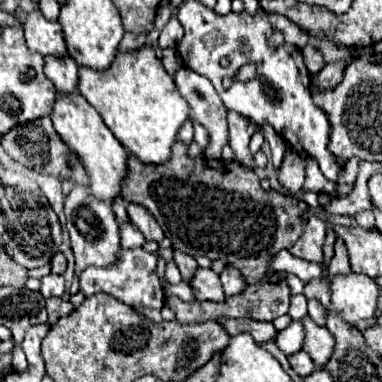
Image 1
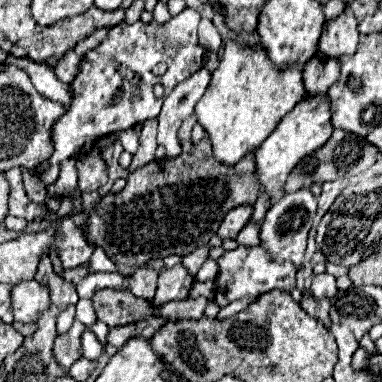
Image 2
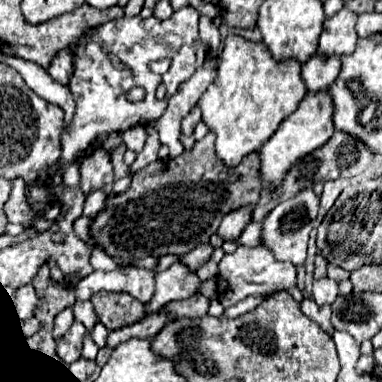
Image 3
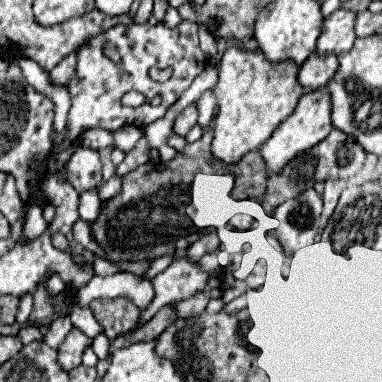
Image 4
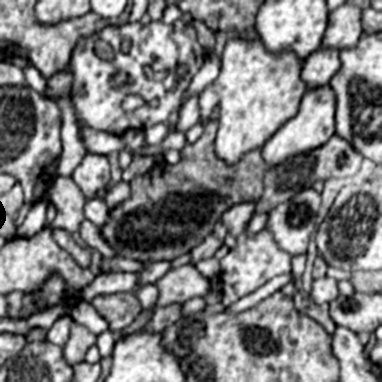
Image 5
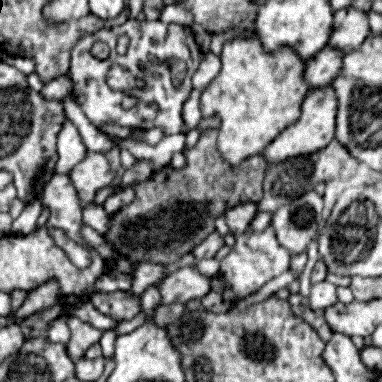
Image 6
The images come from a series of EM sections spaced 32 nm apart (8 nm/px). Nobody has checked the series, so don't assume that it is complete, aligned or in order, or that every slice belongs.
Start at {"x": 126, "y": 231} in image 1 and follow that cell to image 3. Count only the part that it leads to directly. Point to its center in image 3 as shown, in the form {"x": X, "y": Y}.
{"x": 252, "y": 237}

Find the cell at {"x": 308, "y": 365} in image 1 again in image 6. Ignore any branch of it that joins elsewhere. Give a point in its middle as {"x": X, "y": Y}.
{"x": 88, "y": 372}

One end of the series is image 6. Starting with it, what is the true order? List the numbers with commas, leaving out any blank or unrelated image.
6, 5, 4, 3, 2, 1

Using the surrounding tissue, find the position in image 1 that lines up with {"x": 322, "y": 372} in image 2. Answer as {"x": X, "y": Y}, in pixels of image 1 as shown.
{"x": 54, "y": 372}

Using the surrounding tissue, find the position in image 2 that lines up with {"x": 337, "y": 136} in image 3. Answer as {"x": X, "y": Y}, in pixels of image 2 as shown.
{"x": 336, "y": 137}

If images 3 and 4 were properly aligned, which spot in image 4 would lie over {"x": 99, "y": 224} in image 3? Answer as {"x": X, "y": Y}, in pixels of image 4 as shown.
{"x": 95, "y": 226}

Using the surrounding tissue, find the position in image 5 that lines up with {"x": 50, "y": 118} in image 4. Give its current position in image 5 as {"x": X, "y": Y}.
{"x": 57, "y": 124}

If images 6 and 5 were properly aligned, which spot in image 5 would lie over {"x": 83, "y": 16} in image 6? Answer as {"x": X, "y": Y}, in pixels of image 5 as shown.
{"x": 82, "y": 15}

